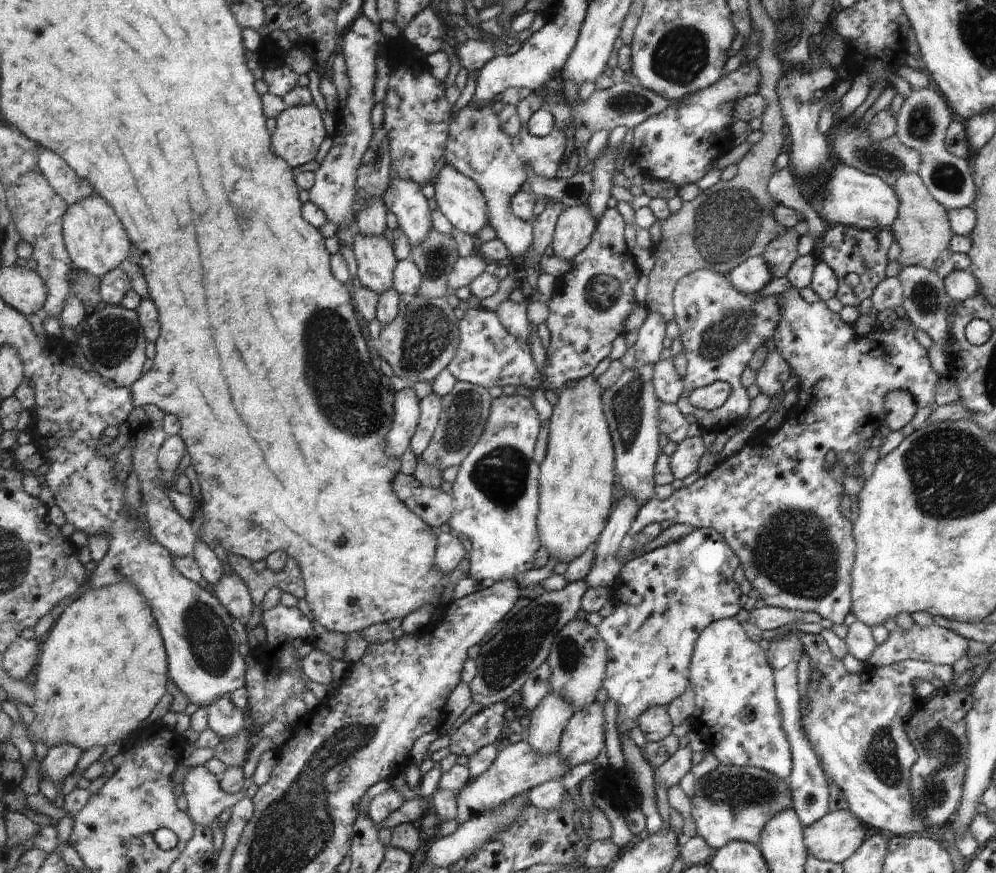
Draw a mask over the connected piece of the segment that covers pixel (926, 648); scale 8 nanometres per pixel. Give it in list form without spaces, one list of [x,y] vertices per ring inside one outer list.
[[[915,624],[906,631],[900,627],[892,630],[888,639],[882,645],[878,645],[875,652],[866,662],[866,667],[884,667],[907,660],[930,662],[930,664],[954,666],[958,660],[967,654],[969,640],[950,629],[932,625],[928,627]]]

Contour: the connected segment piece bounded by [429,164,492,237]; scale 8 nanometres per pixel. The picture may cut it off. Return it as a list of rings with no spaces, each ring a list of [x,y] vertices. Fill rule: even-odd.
[[[447,164],[441,171],[435,185],[433,183],[429,189],[430,194],[438,201],[439,208],[446,214],[452,223],[463,232],[477,237],[486,226],[490,224],[490,210],[488,210],[488,198],[484,194],[484,188],[466,174],[459,172],[454,166]]]

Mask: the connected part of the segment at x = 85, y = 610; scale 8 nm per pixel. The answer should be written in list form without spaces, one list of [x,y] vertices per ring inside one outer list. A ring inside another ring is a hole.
[[[122,582],[122,584],[103,588],[89,588],[72,605],[68,605],[51,633],[42,642],[43,655],[34,676],[37,700],[33,711],[36,716],[28,730],[32,737],[36,741],[46,744],[49,749],[54,748],[54,746],[64,746],[64,742],[70,742],[72,746],[78,746],[78,748],[82,748],[86,752],[90,748],[94,748],[94,746],[107,748],[108,745],[113,745],[116,742],[118,744],[118,742],[123,742],[126,738],[130,738],[134,730],[138,732],[140,724],[152,716],[156,706],[161,704],[162,698],[168,694],[168,682],[170,682],[171,678],[170,658],[158,622],[159,620],[156,619],[151,603],[140,592],[139,587],[134,582]]]

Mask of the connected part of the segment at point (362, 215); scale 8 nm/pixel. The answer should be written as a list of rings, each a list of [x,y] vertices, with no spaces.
[[[370,198],[358,206],[359,232],[367,236],[384,236],[389,226],[388,208],[383,198]]]

